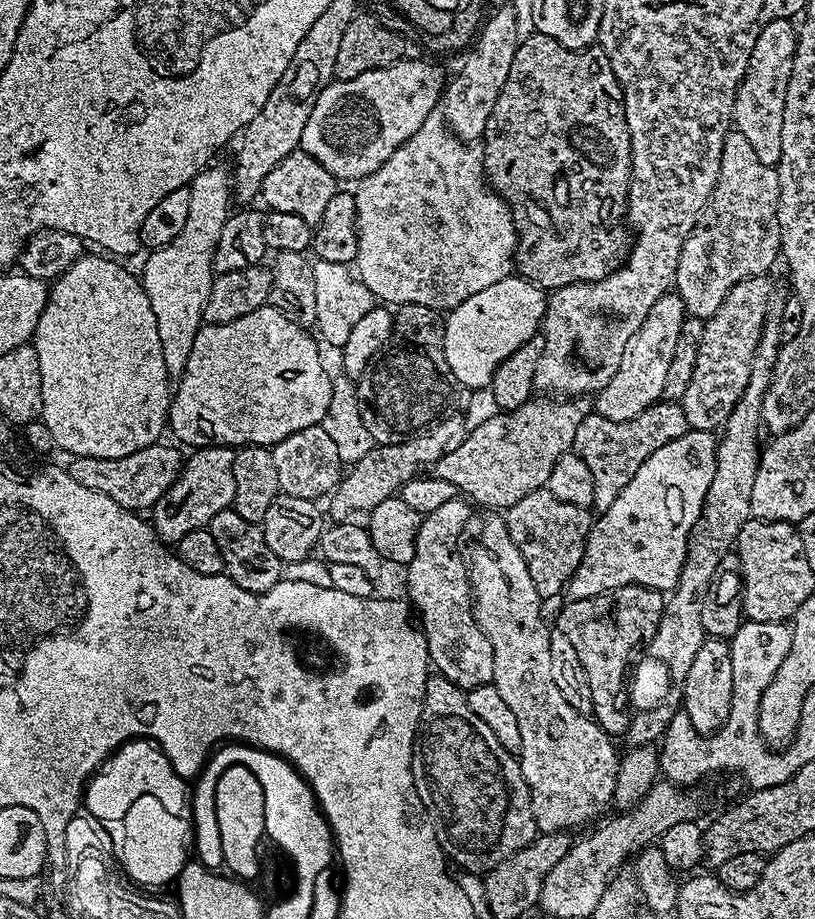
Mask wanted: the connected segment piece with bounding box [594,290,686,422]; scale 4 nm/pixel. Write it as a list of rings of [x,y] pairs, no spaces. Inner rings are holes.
[[[675,290],[665,292],[662,298],[658,298],[658,302],[654,302],[654,306],[650,306],[650,314],[646,314],[642,326],[630,334],[622,350],[622,362],[614,378],[606,382],[601,392],[595,393],[595,415],[610,418],[610,422],[626,422],[630,418],[638,418],[638,414],[663,397],[666,373],[670,371],[670,362],[674,362],[674,346],[678,346],[685,318],[684,303]]]

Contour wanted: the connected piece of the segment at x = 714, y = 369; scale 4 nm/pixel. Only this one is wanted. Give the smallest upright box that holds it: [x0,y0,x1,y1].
[678,275,772,433]

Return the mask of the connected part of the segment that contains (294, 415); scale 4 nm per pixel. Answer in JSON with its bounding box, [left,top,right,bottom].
[167,306,333,450]

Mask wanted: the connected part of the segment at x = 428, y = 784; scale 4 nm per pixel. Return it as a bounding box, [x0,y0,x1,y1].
[412,674,538,874]

